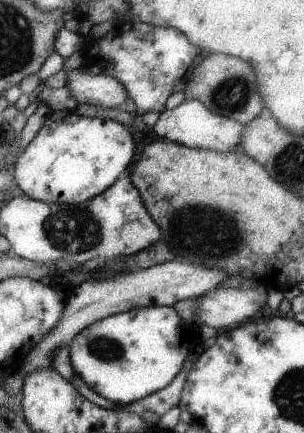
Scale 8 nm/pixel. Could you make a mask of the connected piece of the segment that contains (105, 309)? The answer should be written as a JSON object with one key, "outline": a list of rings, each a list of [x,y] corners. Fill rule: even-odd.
{"outline":[[[171,260],[148,269],[115,275],[103,281],[87,279],[79,286],[70,288],[67,293],[66,309],[63,310],[62,318],[59,319],[59,325],[26,354],[22,369],[27,374],[39,370],[39,367],[50,367],[53,351],[59,349],[59,345],[70,343],[71,339],[83,330],[83,327],[88,327],[95,321],[112,314],[130,311],[135,307],[173,306],[177,301],[200,297],[207,291],[213,290],[213,287],[219,285],[225,277],[228,275],[215,269],[201,269],[193,263]]]}

